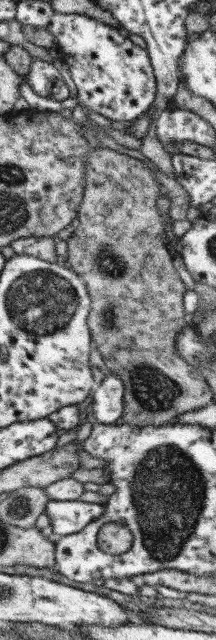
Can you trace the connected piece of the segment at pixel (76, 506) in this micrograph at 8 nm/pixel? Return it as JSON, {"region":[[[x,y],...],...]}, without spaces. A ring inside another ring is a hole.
{"region":[[[50,500],[44,508],[55,534],[67,536],[83,530],[90,522],[98,519],[104,505],[81,500]]]}

